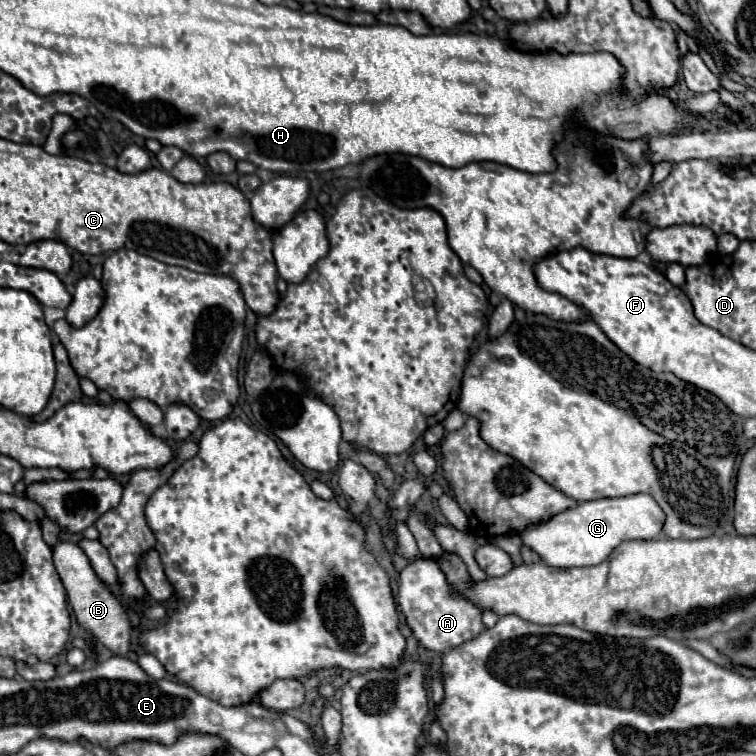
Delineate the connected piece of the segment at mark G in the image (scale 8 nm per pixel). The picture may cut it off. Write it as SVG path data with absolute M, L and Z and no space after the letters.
M634 494L624 498L600 498L578 502L574 508L554 514L546 522L534 522L518 532L522 542L532 548L548 566L572 568L600 564L624 540L650 540L660 536L664 512L650 494Z

